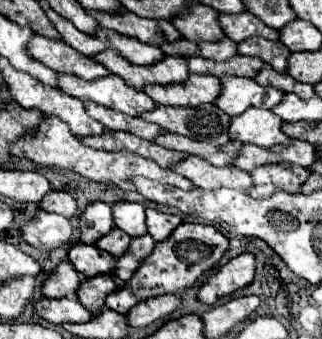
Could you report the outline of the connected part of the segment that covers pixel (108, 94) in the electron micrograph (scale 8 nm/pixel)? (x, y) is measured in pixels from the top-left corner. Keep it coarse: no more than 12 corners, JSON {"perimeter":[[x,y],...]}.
{"perimeter":[[58,74],[70,96],[132,116],[156,106],[116,74],[94,82]]}

